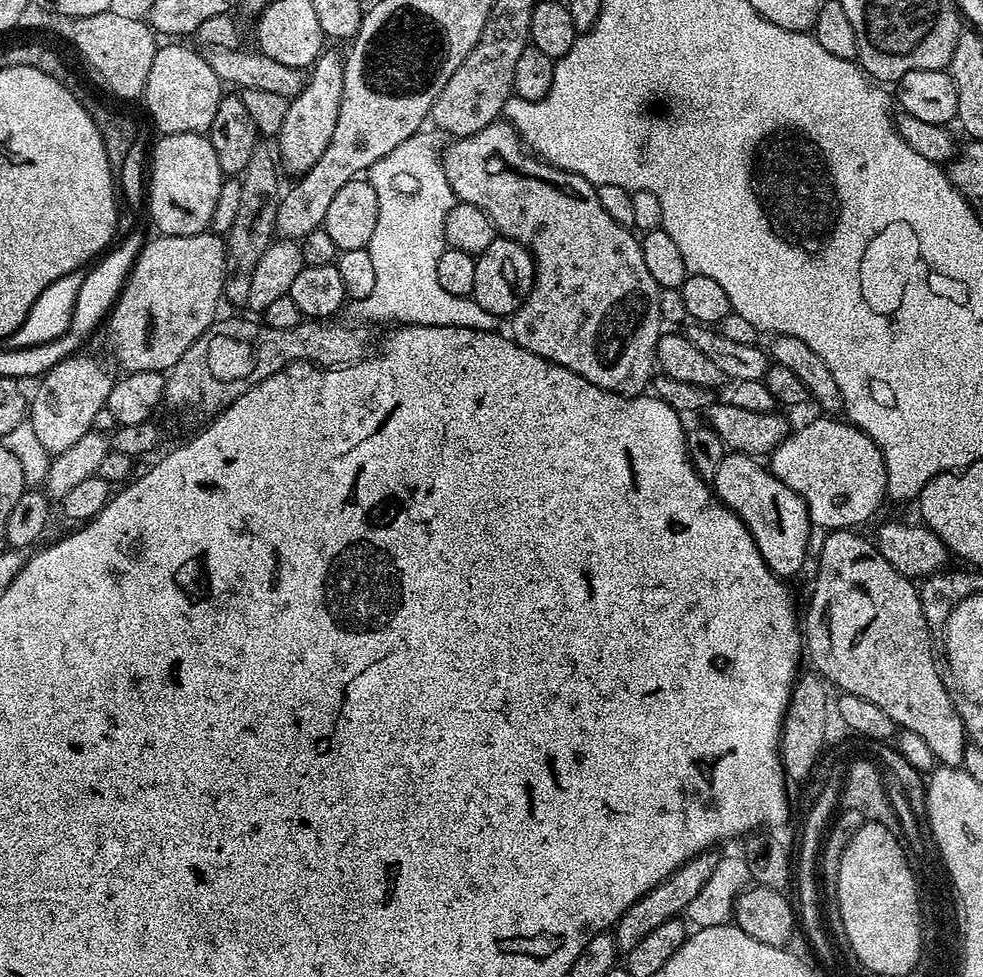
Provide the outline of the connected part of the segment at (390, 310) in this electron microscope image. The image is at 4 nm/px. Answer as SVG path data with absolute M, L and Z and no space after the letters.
M418 131L402 146L394 146L386 158L378 158L374 166L369 168L366 179L374 186L374 194L378 194L378 222L374 226L374 234L368 243L368 253L374 262L374 291L370 298L351 301L350 308L360 322L370 320L376 324L403 326L405 324L421 324L422 326L454 326L455 328L473 328L483 332L495 332L502 324L501 317L490 314L478 307L475 300L466 296L451 296L442 290L438 282L438 258L442 258L446 247L444 231L446 218L450 210L458 202L450 182L446 178L442 159L441 137L435 131Z

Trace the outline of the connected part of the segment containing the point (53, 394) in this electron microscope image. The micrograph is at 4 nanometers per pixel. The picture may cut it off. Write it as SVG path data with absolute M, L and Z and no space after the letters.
M75 354L58 362L47 373L39 377L40 385L36 393L30 396L30 407L27 409L27 419L34 426L34 435L38 442L46 446L50 454L70 450L78 438L92 431L94 414L107 405L114 376L108 373L108 368L96 356Z

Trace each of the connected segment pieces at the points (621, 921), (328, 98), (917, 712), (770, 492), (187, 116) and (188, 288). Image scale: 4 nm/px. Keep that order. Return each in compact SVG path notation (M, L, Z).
M715 851L700 852L693 860L686 861L678 870L674 870L674 874L667 876L658 886L654 886L654 890L642 894L642 898L638 898L634 906L630 906L616 919L614 935L617 953L627 954L630 950L634 950L634 946L638 946L638 942L642 942L642 938L646 938L650 930L655 930L656 927L662 926L662 922L675 920L684 914L702 886L709 881L717 859Z
M325 50L312 65L304 81L304 88L297 96L291 97L286 110L286 122L282 122L278 143L278 164L292 178L299 178L322 158L326 146L330 146L330 137L334 135L334 126L338 122L338 106L342 94L344 77L344 56L341 53Z
M838 528L824 537L822 550L818 553L817 560L820 561L816 564L816 585L808 600L808 613L802 616L802 644L807 659L809 656L817 668L813 669L829 685L837 684L841 693L874 702L874 706L890 714L897 729L905 728L922 734L926 746L934 750L941 765L963 765L966 747L964 716L956 713L956 704L936 669L936 660L932 657L934 636L923 616L917 585L909 577L898 574L898 570L886 562L879 547L860 534L856 530Z
M729 451L710 484L717 500L721 500L750 530L769 570L781 578L789 578L810 556L810 530L814 525L803 498L760 464L763 463L757 457Z
M168 42L157 47L154 63L150 66L150 78L146 78L146 90L142 104L148 107L148 116L157 128L157 133L165 136L186 134L187 132L207 133L214 122L218 102L222 95L222 85L218 74L210 70L207 55L187 48L184 42Z
M202 231L193 236L156 234L153 237L153 240L149 244L147 241L137 254L136 261L132 264L132 270L128 273L128 279L124 281L124 287L121 288L120 295L117 296L116 303L112 305L110 315L106 320L106 325L108 324L108 344L112 347L112 356L124 367L125 373L141 372L142 370L167 373L168 369L176 365L178 358L182 358L182 354L186 354L186 350L190 350L192 343L217 319L216 307L222 304L224 294L224 240L219 235Z

